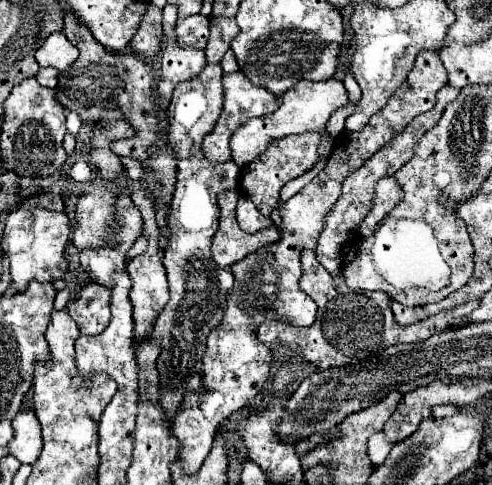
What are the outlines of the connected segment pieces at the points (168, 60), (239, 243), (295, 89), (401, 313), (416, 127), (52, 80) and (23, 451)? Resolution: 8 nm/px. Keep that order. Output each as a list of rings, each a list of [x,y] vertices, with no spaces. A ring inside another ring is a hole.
[[[165,5],[163,9],[163,33],[165,33],[165,53],[161,59],[161,77],[157,83],[157,97],[159,107],[165,111],[173,89],[187,79],[197,77],[205,67],[205,53],[193,47],[181,49],[175,41],[175,21],[177,9],[173,5]]]
[[[235,189],[223,191],[219,195],[219,209],[221,209],[219,231],[213,237],[211,251],[213,251],[215,263],[223,269],[231,269],[231,265],[239,263],[245,255],[265,245],[277,243],[281,239],[281,233],[275,225],[271,225],[269,229],[263,229],[261,233],[245,233],[235,219],[237,199],[239,199],[239,193]]]
[[[327,79],[327,81],[297,81],[287,93],[281,95],[281,107],[267,115],[267,117],[255,117],[249,119],[245,125],[239,127],[239,131],[231,137],[231,149],[233,149],[233,161],[243,169],[249,165],[257,155],[269,145],[269,141],[293,135],[293,133],[307,133],[307,131],[317,131],[323,133],[325,125],[331,117],[333,111],[339,107],[345,107],[349,103],[347,89],[341,81],[337,79]]]
[[[393,301],[393,313],[399,325],[413,325],[417,321],[427,319],[427,305],[425,307],[403,307],[401,303]]]
[[[445,85],[443,89],[439,89],[437,93],[437,103],[435,107],[425,113],[425,115],[419,115],[411,121],[411,125],[405,127],[405,131],[401,135],[397,135],[393,141],[389,141],[383,149],[379,149],[361,169],[357,169],[355,173],[351,173],[345,181],[343,181],[343,193],[337,201],[337,205],[333,207],[333,213],[329,213],[327,221],[325,221],[325,231],[321,233],[319,241],[317,241],[317,247],[315,247],[315,255],[317,255],[317,261],[329,271],[329,275],[337,275],[341,269],[343,269],[343,259],[347,255],[347,247],[349,247],[349,235],[353,233],[353,229],[369,215],[369,209],[373,209],[373,189],[377,185],[377,181],[381,177],[391,177],[397,169],[401,169],[401,165],[405,165],[407,161],[411,161],[413,157],[413,149],[417,145],[417,141],[423,137],[423,133],[427,129],[431,129],[443,115],[443,109],[455,101],[459,95],[459,89],[451,87],[451,85]]]
[[[47,67],[47,69],[39,69],[39,73],[35,75],[35,79],[43,85],[43,87],[57,87],[57,77],[59,77],[59,71],[53,69],[53,67]]]
[[[19,411],[13,419],[15,437],[9,443],[9,453],[19,463],[33,463],[41,453],[41,425],[33,411]]]

